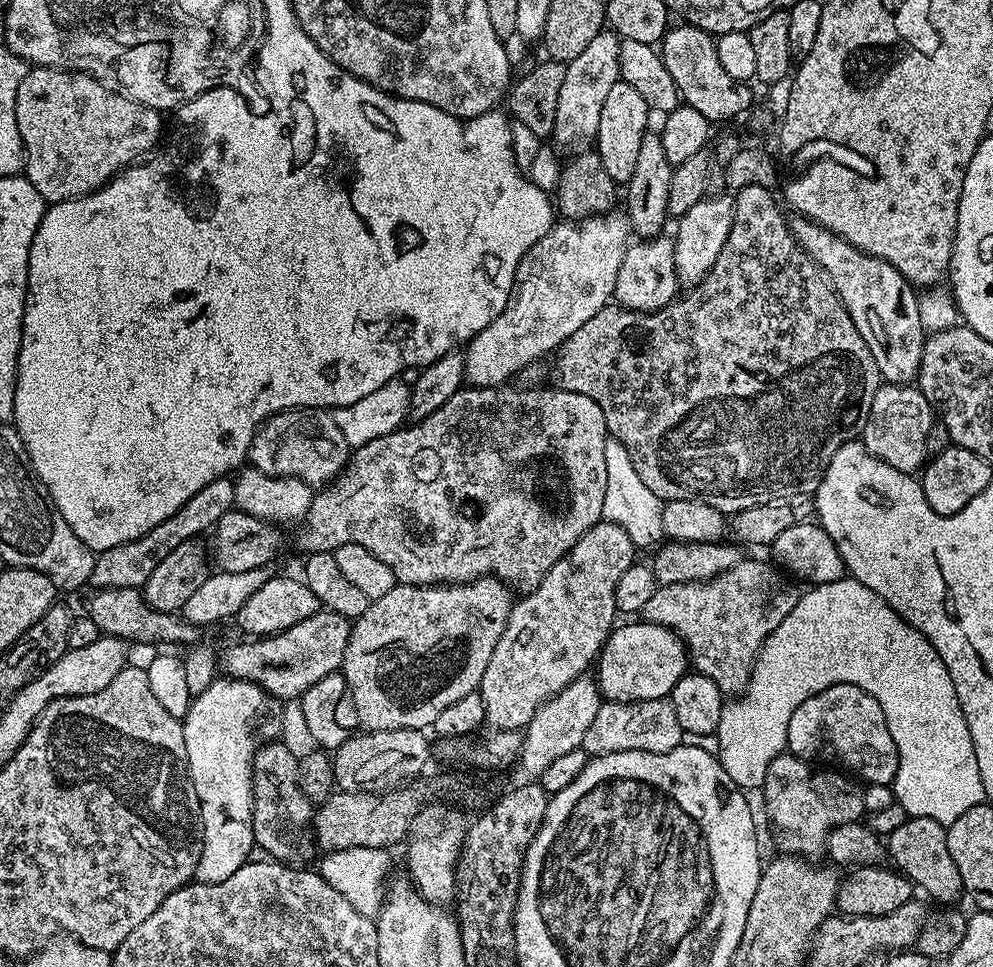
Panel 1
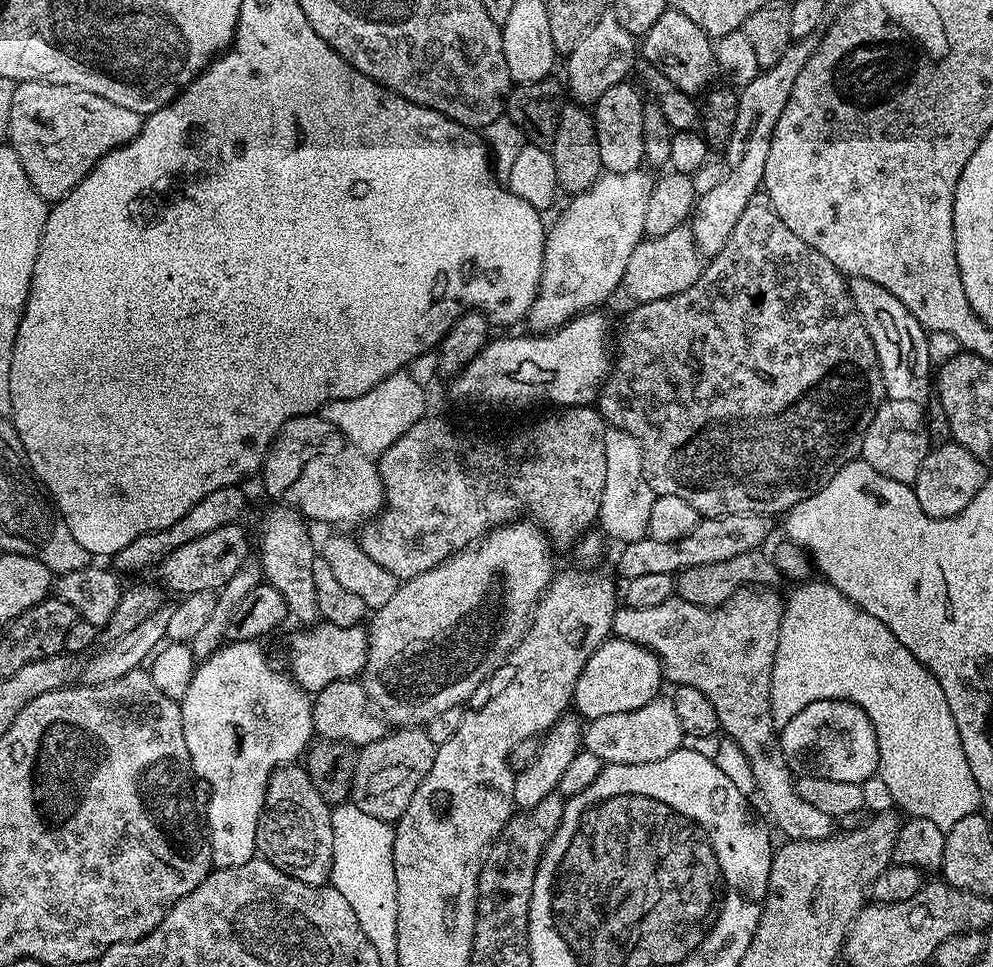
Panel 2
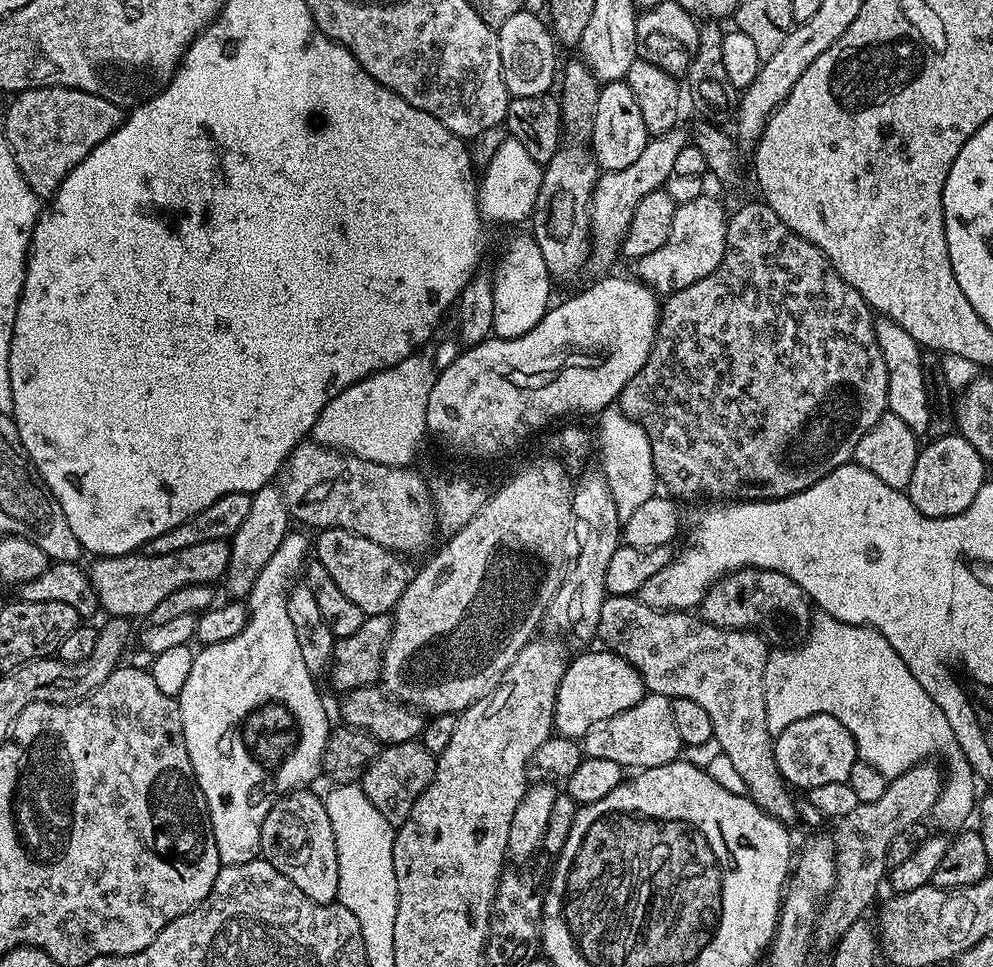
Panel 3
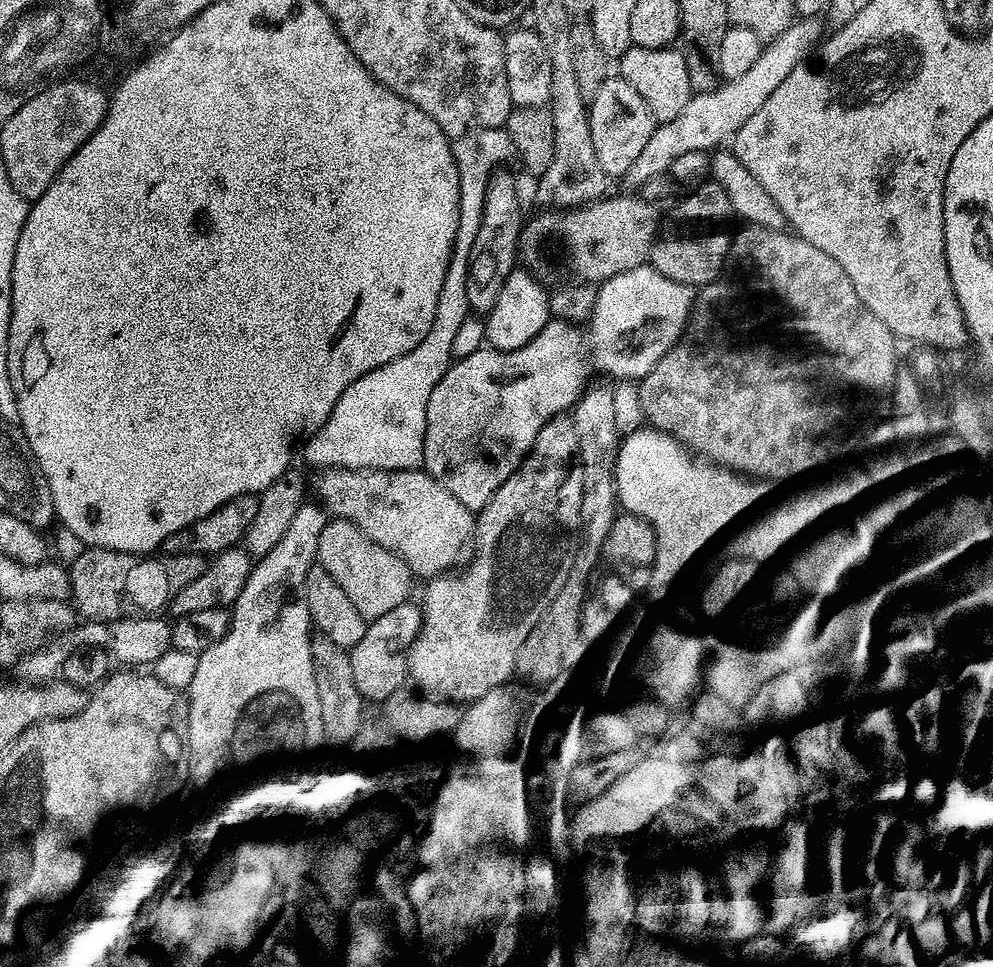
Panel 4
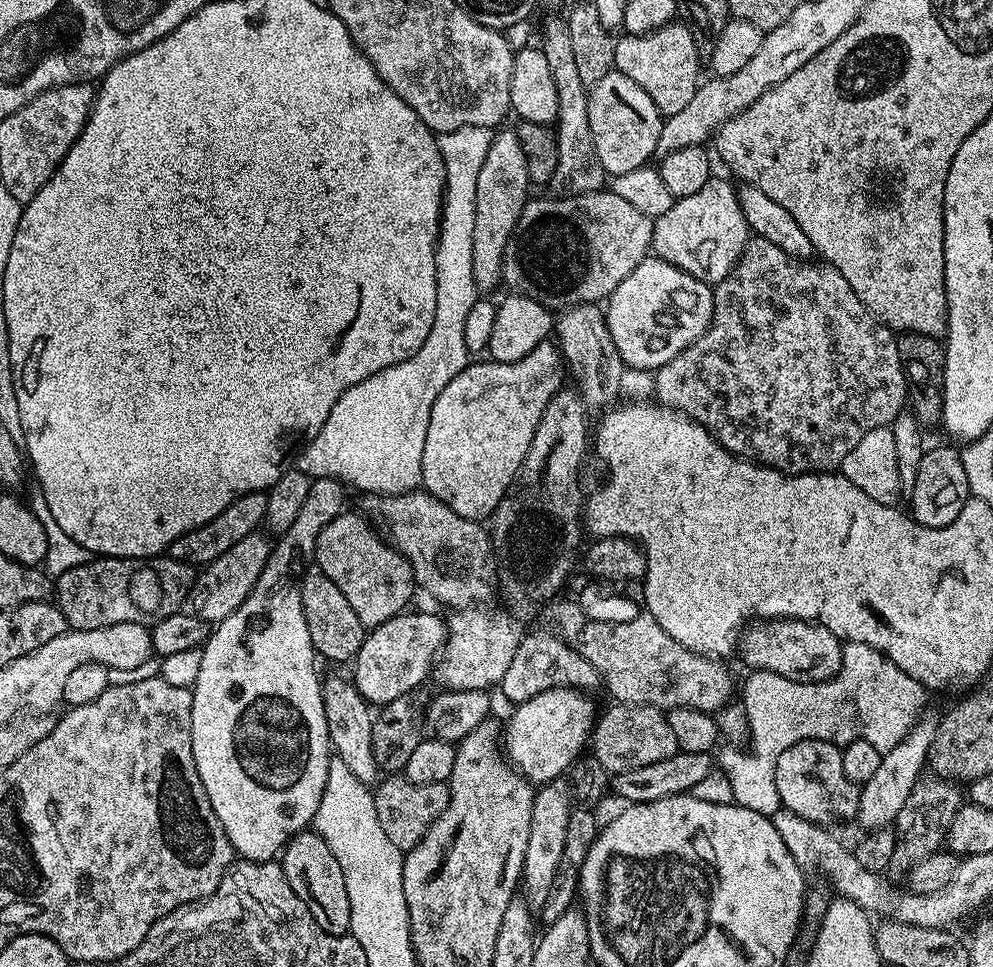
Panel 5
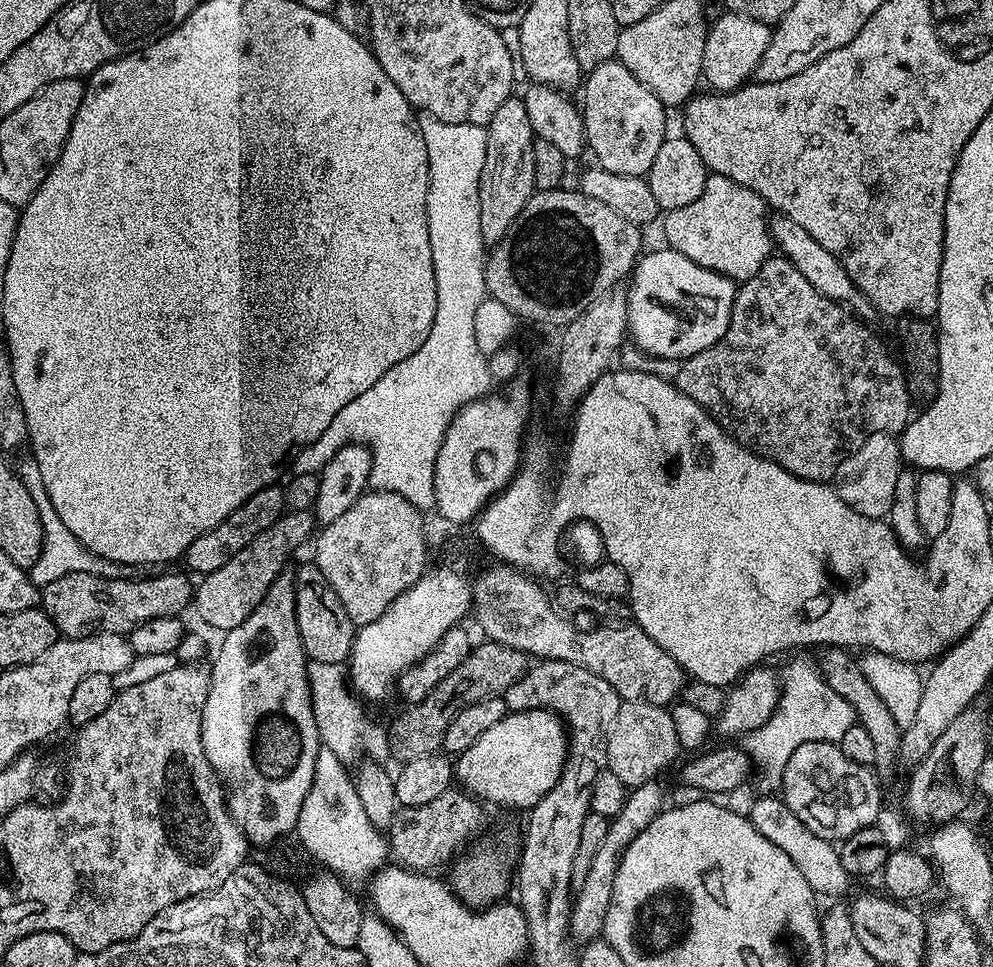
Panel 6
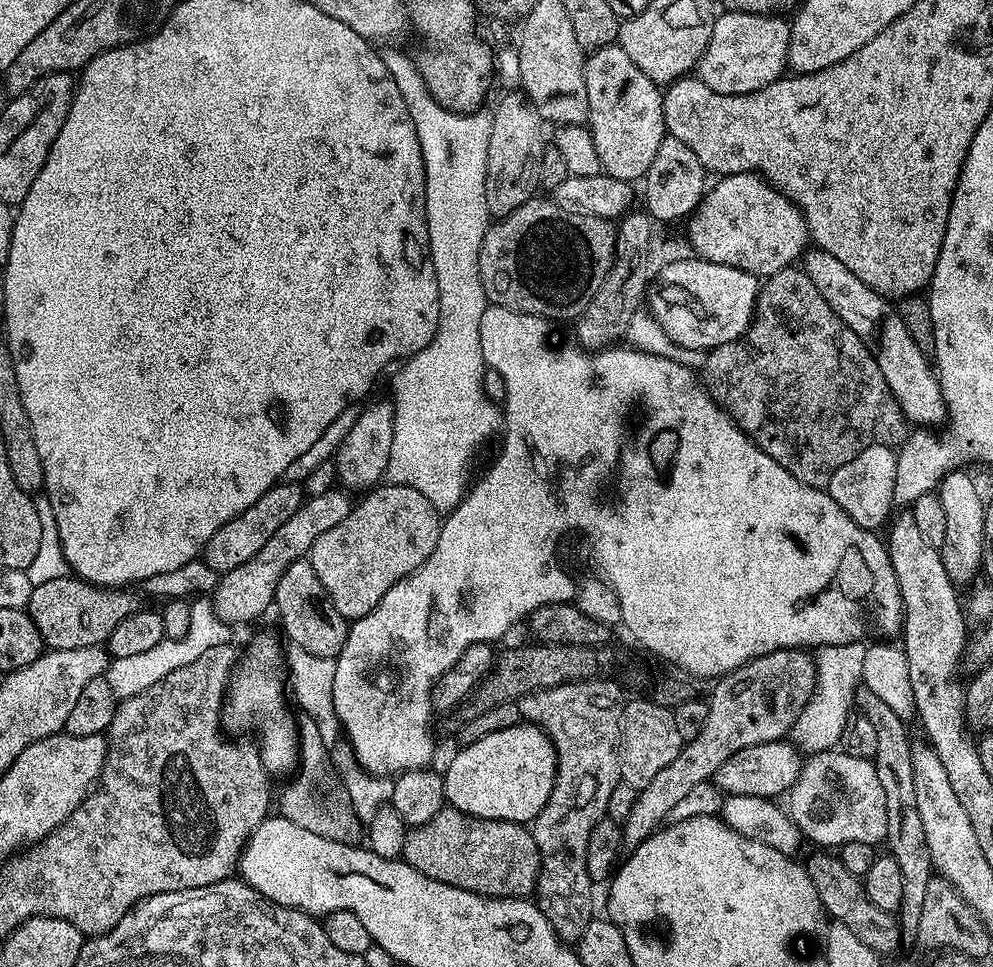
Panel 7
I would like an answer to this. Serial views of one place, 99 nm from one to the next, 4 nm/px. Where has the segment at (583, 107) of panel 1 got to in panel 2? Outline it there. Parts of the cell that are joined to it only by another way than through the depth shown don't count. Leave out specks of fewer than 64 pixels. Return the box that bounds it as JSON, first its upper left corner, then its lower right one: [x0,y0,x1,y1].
[566,18,638,106]

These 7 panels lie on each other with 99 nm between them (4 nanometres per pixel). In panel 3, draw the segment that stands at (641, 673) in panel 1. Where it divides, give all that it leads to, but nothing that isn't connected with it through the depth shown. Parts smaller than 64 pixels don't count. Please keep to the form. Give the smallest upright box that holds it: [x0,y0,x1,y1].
[552,651,646,738]

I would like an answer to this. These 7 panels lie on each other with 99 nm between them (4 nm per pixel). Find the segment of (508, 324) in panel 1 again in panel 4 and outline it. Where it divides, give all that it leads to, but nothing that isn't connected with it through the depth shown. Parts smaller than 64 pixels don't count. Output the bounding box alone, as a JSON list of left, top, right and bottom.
[622,18,821,186]

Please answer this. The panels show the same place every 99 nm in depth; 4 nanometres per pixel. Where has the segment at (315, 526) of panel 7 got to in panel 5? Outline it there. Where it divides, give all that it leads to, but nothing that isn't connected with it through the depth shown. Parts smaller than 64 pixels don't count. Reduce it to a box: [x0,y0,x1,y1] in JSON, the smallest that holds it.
[184,530,273,626]

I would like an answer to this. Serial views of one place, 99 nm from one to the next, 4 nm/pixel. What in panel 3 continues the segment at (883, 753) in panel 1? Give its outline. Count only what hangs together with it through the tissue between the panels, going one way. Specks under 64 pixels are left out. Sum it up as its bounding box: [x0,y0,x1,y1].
[774,712,856,790]

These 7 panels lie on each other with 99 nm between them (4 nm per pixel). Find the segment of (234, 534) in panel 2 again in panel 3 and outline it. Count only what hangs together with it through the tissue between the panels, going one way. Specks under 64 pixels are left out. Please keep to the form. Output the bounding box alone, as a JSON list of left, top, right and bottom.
[90,540,230,617]

